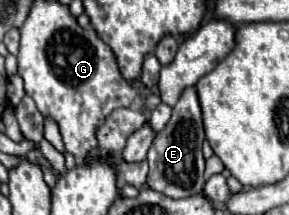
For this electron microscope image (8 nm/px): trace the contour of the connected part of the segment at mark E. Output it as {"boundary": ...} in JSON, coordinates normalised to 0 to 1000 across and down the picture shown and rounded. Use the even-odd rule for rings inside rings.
{"boundary":[[[654,400],[633,419],[619,474],[599,502],[599,540],[585,577],[571,586],[564,614],[550,614],[522,670],[522,698],[509,716],[516,744],[516,828],[509,856],[585,912],[585,921],[633,921],[661,902],[696,902],[702,893],[702,791],[709,791],[709,744],[696,716],[696,670],[709,651],[702,577],[696,577],[696,502],[689,502],[689,456],[682,419]]]}

